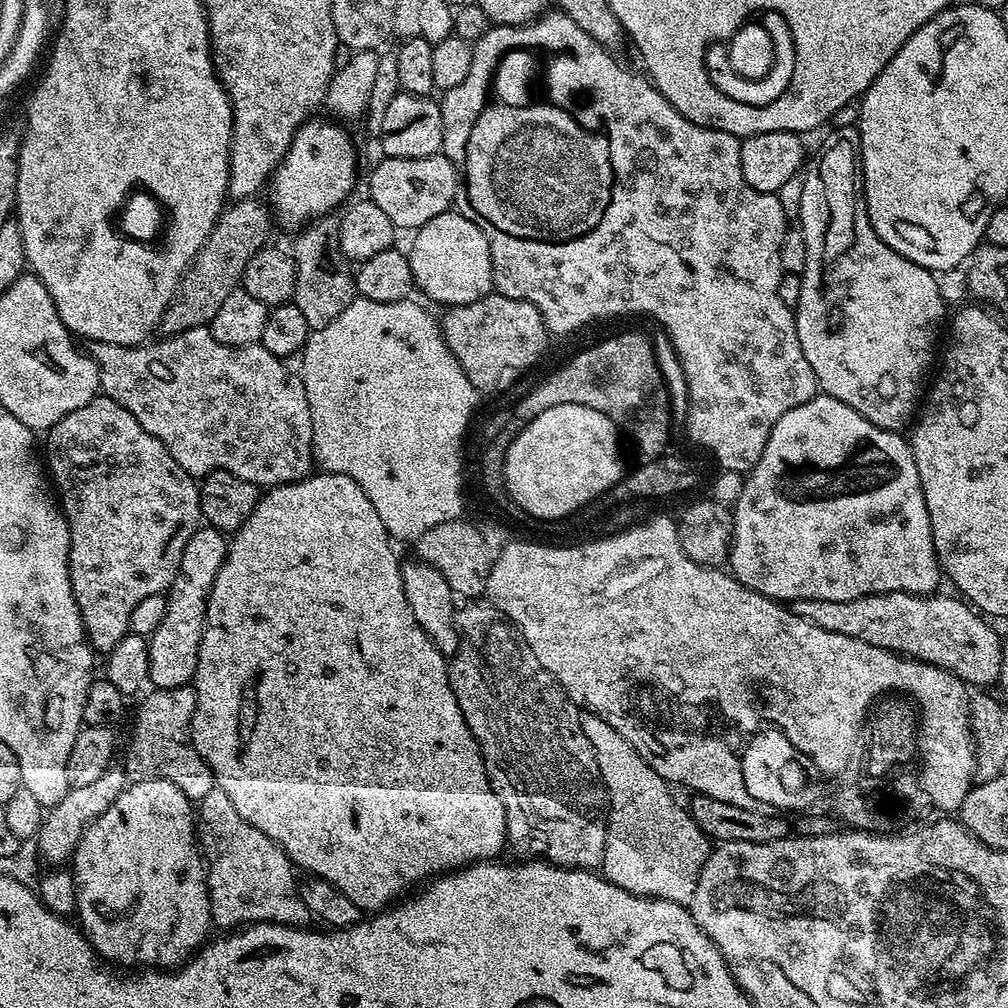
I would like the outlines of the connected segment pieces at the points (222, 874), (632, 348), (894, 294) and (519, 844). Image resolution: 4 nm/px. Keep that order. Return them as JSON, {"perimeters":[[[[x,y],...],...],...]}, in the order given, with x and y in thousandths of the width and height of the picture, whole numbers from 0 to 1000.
{"perimeters":[[[[212,781],[204,792],[196,796],[192,806],[192,824],[197,844],[204,854],[206,870],[206,890],[210,896],[210,916],[216,922],[234,923],[247,917],[285,917],[287,921],[302,921],[311,907],[304,899],[299,882],[294,881],[292,858],[272,834],[264,831],[256,819],[248,819],[236,804],[232,804],[232,796],[224,788],[224,784]]],[[[619,329],[616,333],[607,333],[596,341],[587,341],[577,346],[557,365],[550,366],[537,381],[530,382],[513,399],[510,411],[520,418],[526,418],[534,415],[538,407],[559,401],[585,403],[585,407],[601,411],[601,415],[627,432],[640,457],[651,456],[664,447],[667,409],[663,406],[663,385],[659,382],[650,347],[635,329]]],[[[852,126],[831,127],[822,130],[817,144],[813,147],[810,159],[803,158],[796,171],[796,200],[792,211],[792,225],[800,234],[800,264],[794,274],[796,280],[796,296],[792,296],[792,304],[788,307],[792,339],[796,339],[796,351],[800,351],[800,359],[804,359],[804,367],[808,367],[813,388],[819,393],[831,395],[831,399],[839,399],[851,411],[855,411],[867,423],[878,425],[881,429],[893,429],[906,420],[911,409],[909,396],[913,393],[913,380],[925,361],[925,352],[930,352],[929,332],[933,329],[933,320],[937,317],[937,294],[933,291],[933,282],[928,273],[921,267],[911,264],[891,252],[867,228],[861,218],[861,205],[857,199],[857,166],[853,160],[853,129]]],[[[484,597],[461,599],[464,599],[461,603],[459,600],[452,604],[452,621],[456,625],[456,640],[452,648],[446,652],[444,672],[446,681],[450,685],[450,692],[454,692],[454,700],[458,704],[460,714],[466,720],[476,741],[482,768],[486,772],[486,780],[490,784],[490,788],[494,788],[494,792],[498,792],[498,800],[502,804],[506,841],[517,845],[517,850],[543,853],[546,857],[553,857],[555,861],[594,862],[599,855],[601,831],[603,830],[603,785],[599,783],[591,749],[585,740],[585,732],[581,732],[581,728],[577,728],[576,703],[560,687],[558,680],[541,665],[538,657],[534,657],[534,653],[530,653],[530,645],[526,645],[526,641],[520,636],[519,629],[512,624],[512,620],[508,618],[507,614],[502,613],[500,608],[489,603]]]]}

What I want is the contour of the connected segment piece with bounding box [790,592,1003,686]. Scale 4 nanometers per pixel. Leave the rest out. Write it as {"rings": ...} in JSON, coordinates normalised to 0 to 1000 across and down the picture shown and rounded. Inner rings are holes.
{"rings":[[[872,587],[835,597],[822,595],[788,595],[784,606],[805,619],[823,625],[823,629],[839,629],[851,637],[878,643],[919,659],[930,659],[951,671],[957,680],[987,680],[995,657],[994,633],[964,601],[955,594],[922,589],[909,591],[905,587]]]}

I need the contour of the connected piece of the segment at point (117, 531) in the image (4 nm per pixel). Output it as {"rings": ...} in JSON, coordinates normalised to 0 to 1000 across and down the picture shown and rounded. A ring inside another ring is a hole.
{"rings":[[[96,391],[85,403],[77,403],[77,407],[65,411],[65,415],[62,415],[53,425],[47,426],[46,433],[48,433],[46,464],[50,469],[51,479],[58,489],[58,500],[67,515],[67,525],[69,526],[67,572],[71,578],[71,588],[83,618],[83,630],[86,638],[94,646],[96,643],[100,649],[106,649],[113,645],[113,641],[117,641],[117,637],[121,637],[123,631],[128,630],[129,609],[133,609],[133,601],[137,601],[137,597],[141,597],[141,593],[149,593],[149,589],[163,589],[170,583],[172,573],[179,566],[185,538],[188,538],[188,534],[200,520],[198,486],[192,473],[185,466],[181,466],[181,462],[177,462],[177,458],[173,458],[173,450],[169,450],[169,446],[165,446],[165,442],[161,442],[161,438],[157,438],[157,435],[153,435],[153,431],[149,431],[149,427],[145,427],[141,423],[141,419],[137,419],[137,415],[133,415],[133,411],[129,411],[129,407],[125,407],[125,403],[113,399],[105,392]]]}

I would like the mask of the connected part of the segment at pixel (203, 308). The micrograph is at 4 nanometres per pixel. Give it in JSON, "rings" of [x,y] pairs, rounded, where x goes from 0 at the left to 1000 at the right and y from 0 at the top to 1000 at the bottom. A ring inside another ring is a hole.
{"rings":[[[254,196],[236,198],[227,201],[219,210],[206,238],[196,247],[180,275],[177,293],[160,313],[157,324],[160,334],[176,333],[185,327],[209,322],[220,300],[228,296],[232,287],[239,285],[238,277],[244,268],[244,260],[267,241],[268,206],[265,201],[257,202],[256,199]]]}

